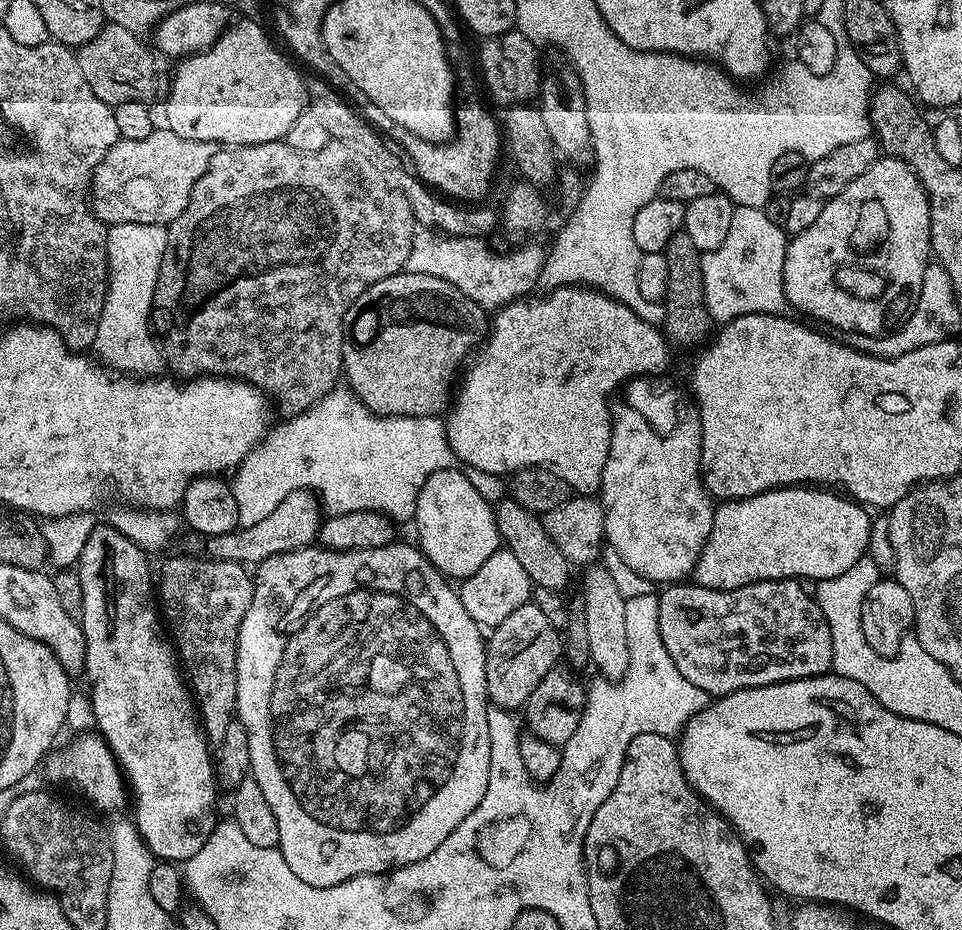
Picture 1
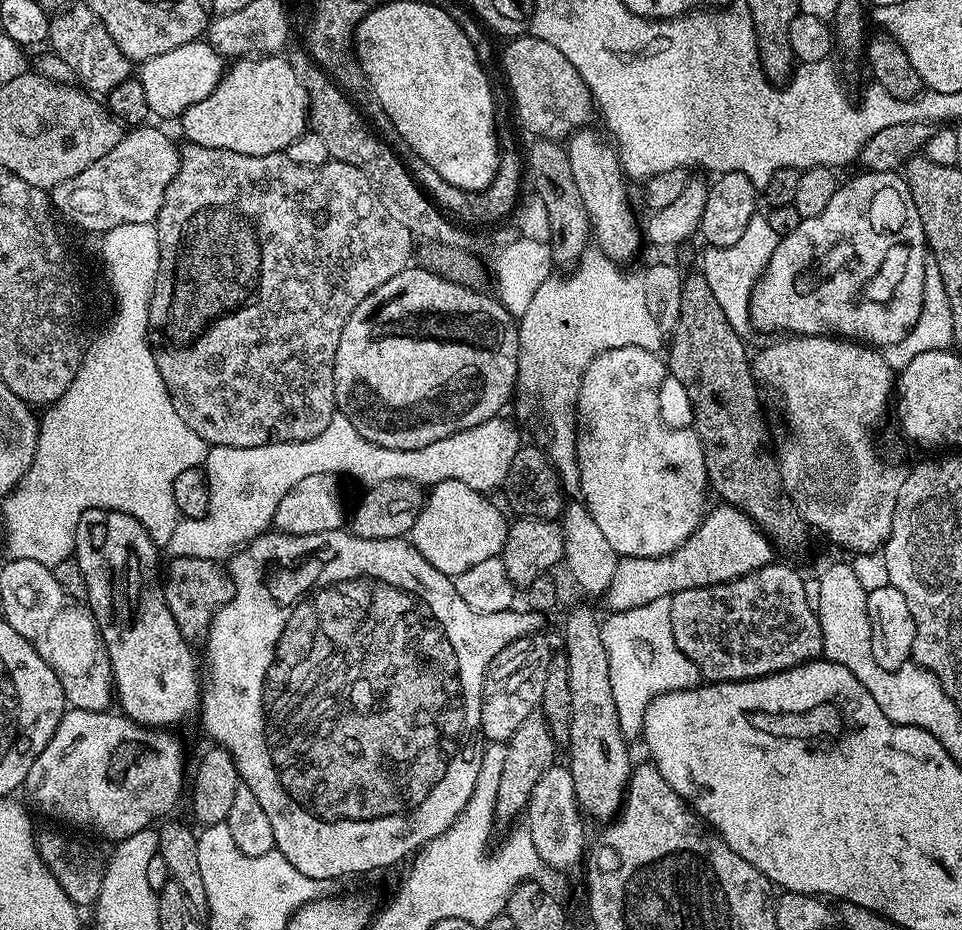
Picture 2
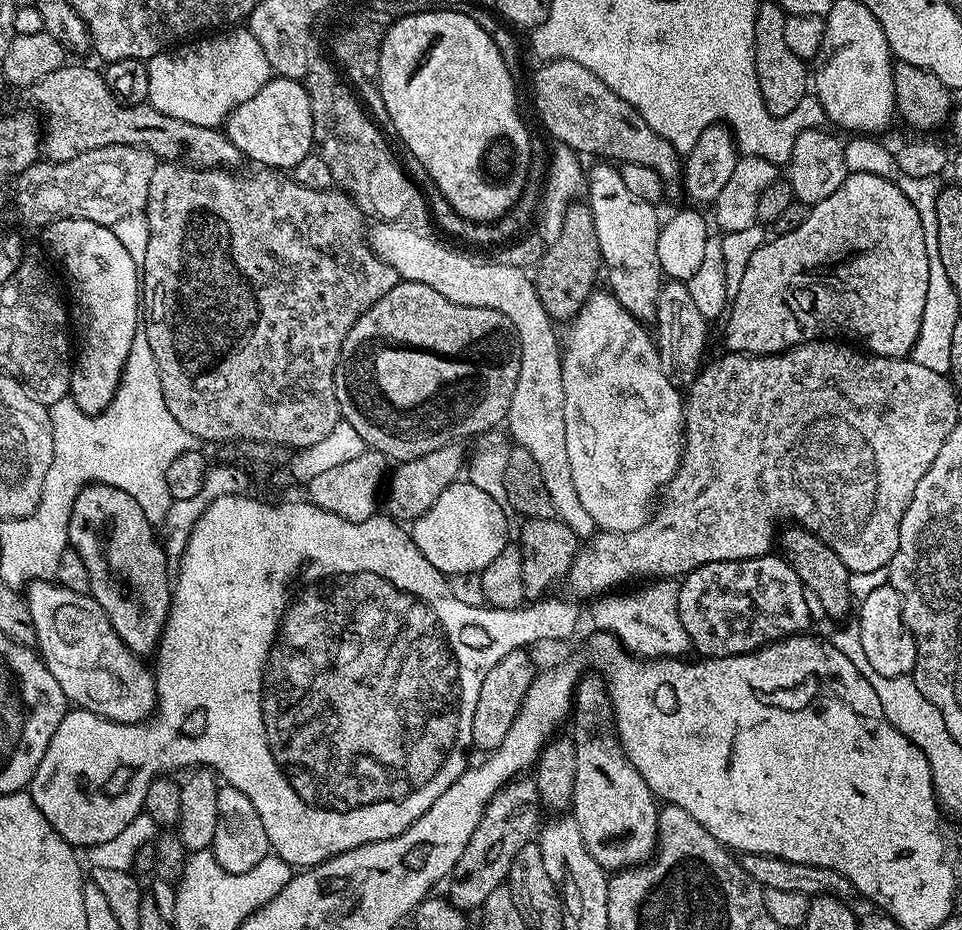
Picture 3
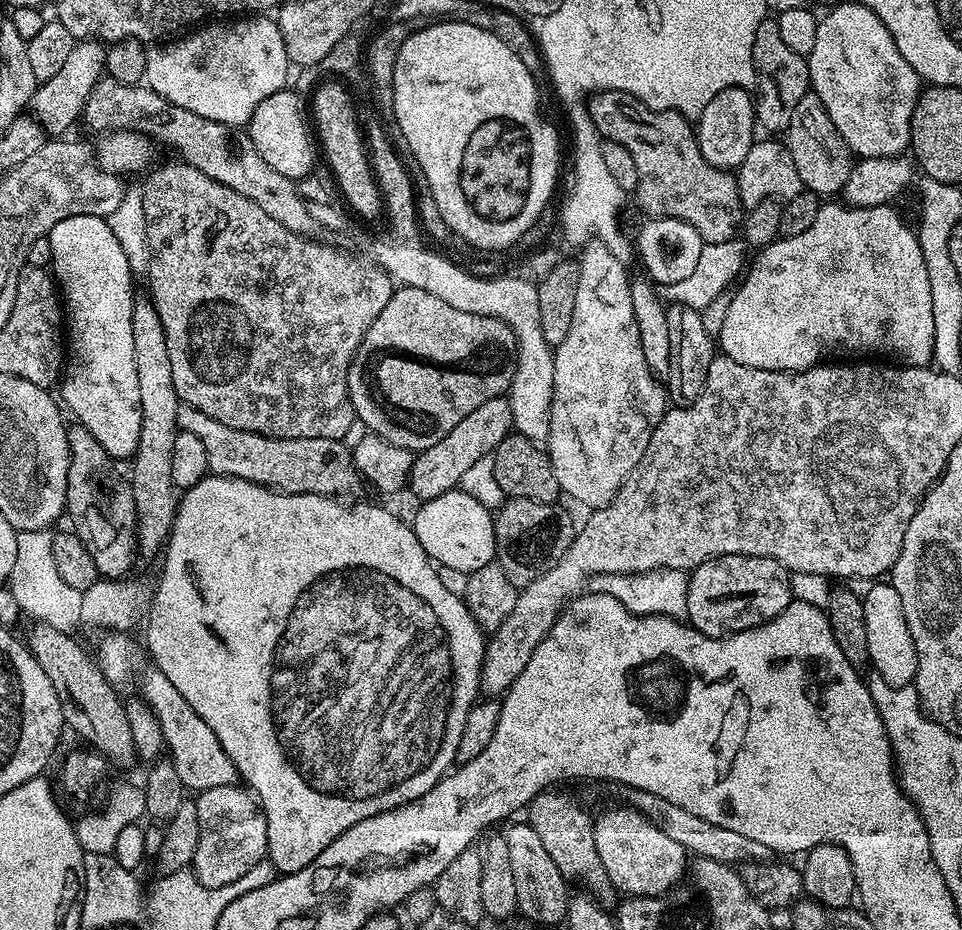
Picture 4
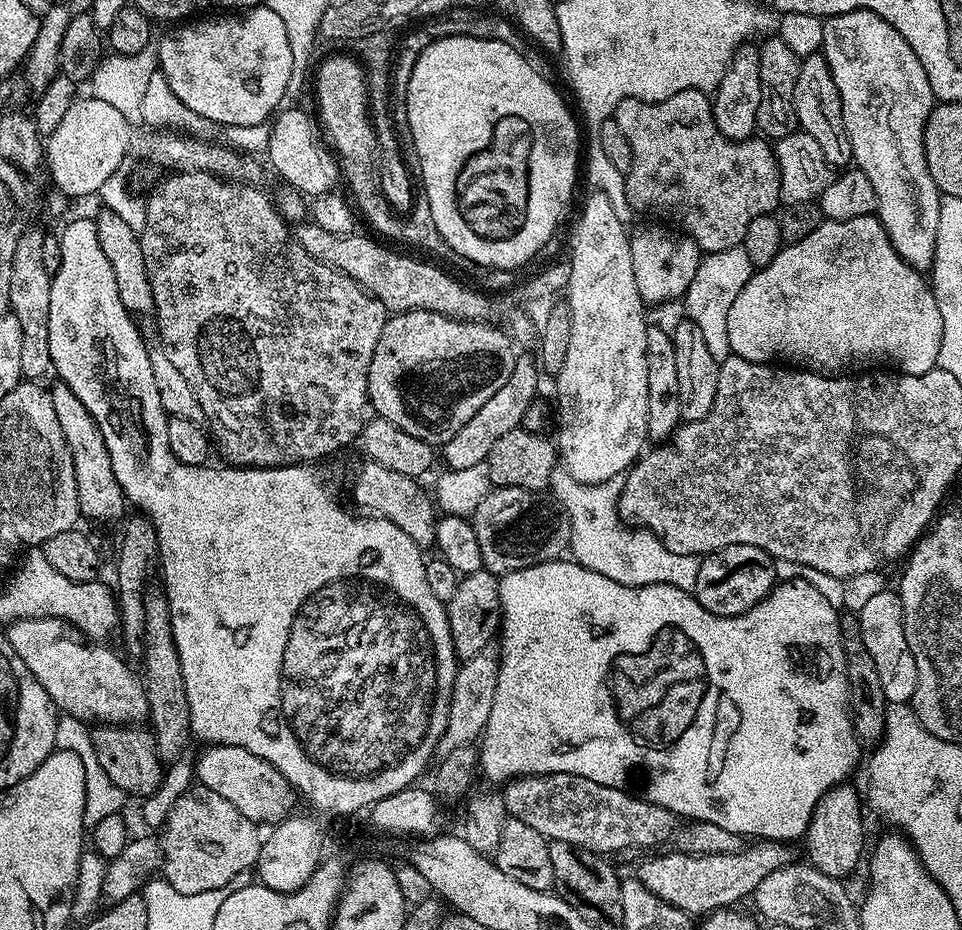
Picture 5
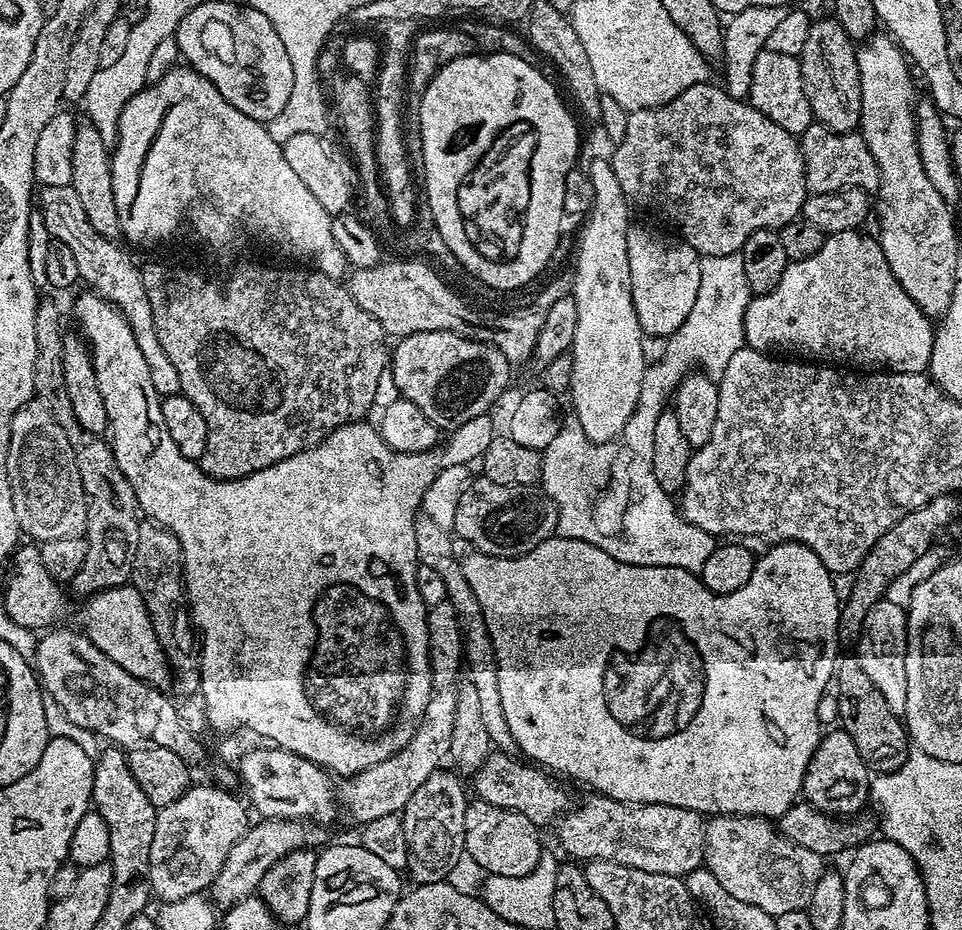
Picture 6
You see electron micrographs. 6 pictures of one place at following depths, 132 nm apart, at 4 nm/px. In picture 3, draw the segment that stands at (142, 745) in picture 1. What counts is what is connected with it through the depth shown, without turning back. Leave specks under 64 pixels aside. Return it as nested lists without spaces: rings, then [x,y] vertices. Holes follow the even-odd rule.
[[[87,484],[74,498],[74,506],[70,514],[68,527],[68,543],[78,554],[82,554],[82,562],[86,562],[86,570],[90,570],[90,595],[102,606],[110,626],[122,638],[122,642],[134,655],[144,658],[155,653],[160,635],[164,632],[164,623],[172,605],[172,585],[168,555],[164,553],[164,545],[159,539],[152,537],[154,526],[142,514],[142,506],[130,498],[122,490],[105,484]]]

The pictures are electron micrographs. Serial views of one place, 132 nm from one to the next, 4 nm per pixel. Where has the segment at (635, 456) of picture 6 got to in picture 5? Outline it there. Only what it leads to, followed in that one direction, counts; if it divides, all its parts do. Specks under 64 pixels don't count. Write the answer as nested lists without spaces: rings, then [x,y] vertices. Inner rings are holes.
[[[743,246],[730,250],[718,250],[707,253],[701,259],[698,270],[694,274],[694,282],[685,290],[682,305],[687,319],[692,320],[702,330],[702,338],[706,338],[706,346],[710,346],[710,354],[716,361],[727,360],[732,347],[730,334],[726,334],[726,318],[730,318],[730,306],[738,294],[742,294],[742,286],[750,282],[754,269],[750,262],[750,254],[746,254]],[[557,467],[550,485],[556,503],[564,507],[570,522],[571,559],[598,574],[606,574],[614,582],[627,588],[645,588],[647,584],[673,584],[692,592],[696,587],[701,557],[674,554],[654,533],[621,521],[616,502],[620,498],[620,484],[615,479],[605,484],[583,484],[563,468]]]

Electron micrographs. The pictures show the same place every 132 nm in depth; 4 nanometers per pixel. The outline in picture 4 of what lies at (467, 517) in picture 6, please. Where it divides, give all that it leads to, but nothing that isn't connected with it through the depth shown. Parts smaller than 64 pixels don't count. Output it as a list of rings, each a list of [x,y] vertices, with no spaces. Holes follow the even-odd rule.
[[[514,496],[505,499],[495,513],[490,533],[491,539],[496,539],[494,560],[502,566],[502,570],[506,570],[506,578],[514,582],[517,590],[546,574],[546,570],[550,570],[550,566],[554,566],[558,558],[566,554],[570,542],[575,538],[577,521],[572,521],[571,514],[560,507],[559,503],[534,502],[530,498]]]

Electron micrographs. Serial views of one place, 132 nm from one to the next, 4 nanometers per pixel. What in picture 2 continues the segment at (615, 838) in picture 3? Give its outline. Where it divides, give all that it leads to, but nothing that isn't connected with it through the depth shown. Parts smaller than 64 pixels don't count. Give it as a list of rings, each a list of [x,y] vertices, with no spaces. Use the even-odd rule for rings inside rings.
[[[576,608],[564,620],[563,655],[568,657],[568,673],[570,674],[570,706],[572,713],[568,719],[568,738],[566,747],[572,757],[566,760],[566,766],[574,778],[574,794],[580,803],[581,813],[585,817],[593,816],[599,822],[608,822],[615,817],[624,803],[624,790],[628,779],[632,777],[634,760],[628,757],[628,744],[620,730],[620,719],[614,706],[614,698],[610,690],[610,662],[606,654],[606,646],[600,633],[601,621],[588,608]]]

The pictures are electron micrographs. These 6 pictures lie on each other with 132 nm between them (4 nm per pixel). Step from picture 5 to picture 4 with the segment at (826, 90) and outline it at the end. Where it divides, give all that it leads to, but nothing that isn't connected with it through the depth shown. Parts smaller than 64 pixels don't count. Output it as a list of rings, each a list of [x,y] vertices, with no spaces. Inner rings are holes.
[[[809,90],[807,94],[794,106],[794,114],[790,117],[790,126],[786,133],[786,143],[790,150],[790,158],[794,158],[794,170],[798,170],[801,185],[809,192],[815,192],[821,198],[832,198],[835,194],[843,193],[846,178],[850,178],[850,170],[854,163],[853,153],[849,152],[848,144],[838,134],[834,122],[830,122],[830,114],[826,114],[826,106],[822,106],[822,98]]]

